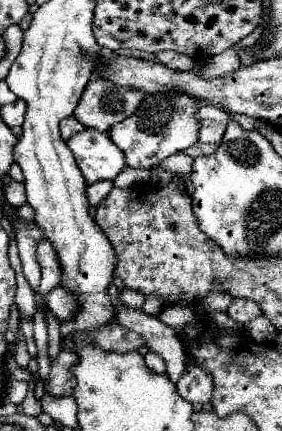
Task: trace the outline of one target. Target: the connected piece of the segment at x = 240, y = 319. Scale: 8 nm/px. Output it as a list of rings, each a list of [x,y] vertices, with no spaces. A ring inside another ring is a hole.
[[[238,298],[238,300],[234,300],[234,302],[230,304],[230,308],[226,310],[226,314],[228,314],[232,320],[236,320],[238,324],[246,324],[246,322],[250,322],[252,318],[260,316],[262,310],[260,310],[258,304],[254,304],[252,300]]]

